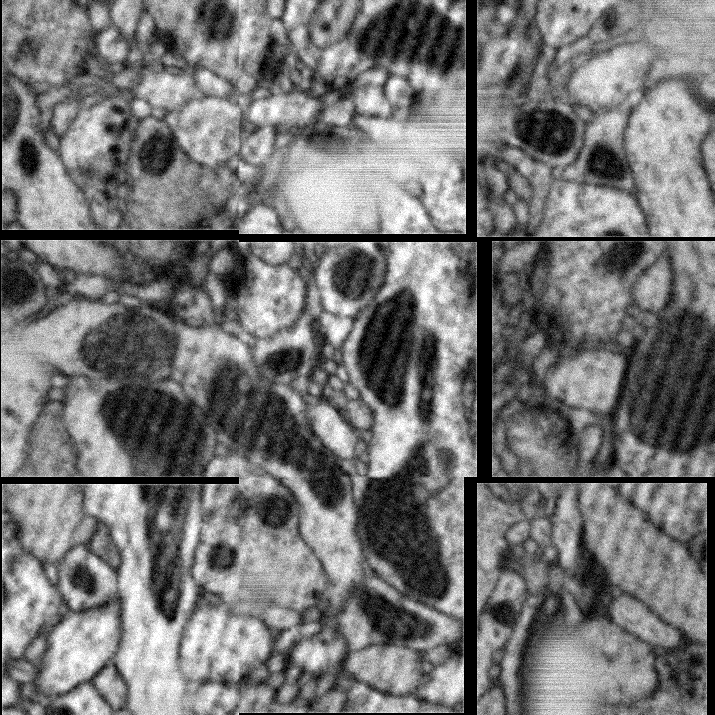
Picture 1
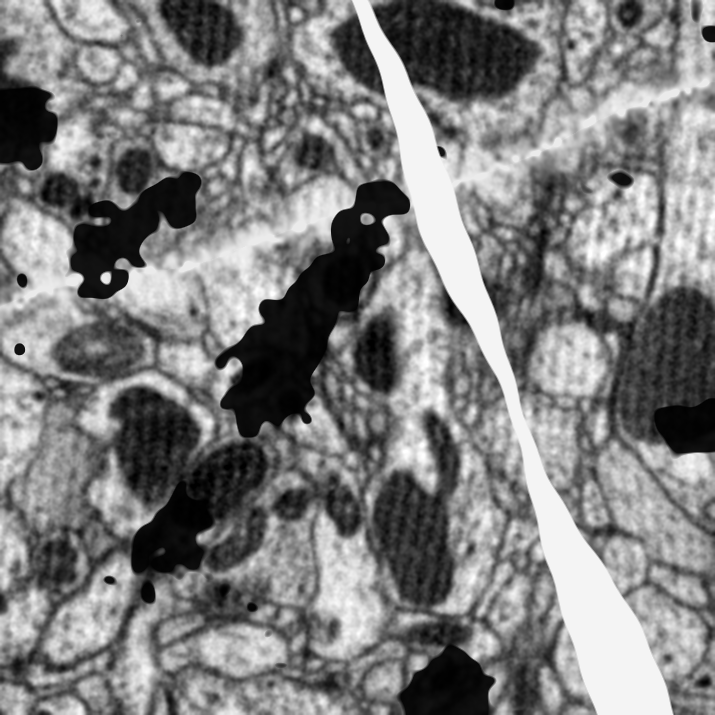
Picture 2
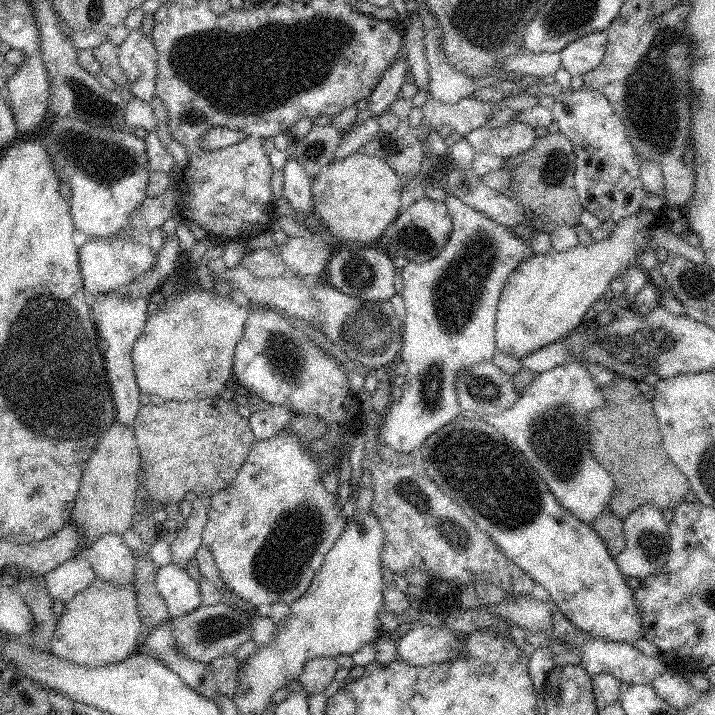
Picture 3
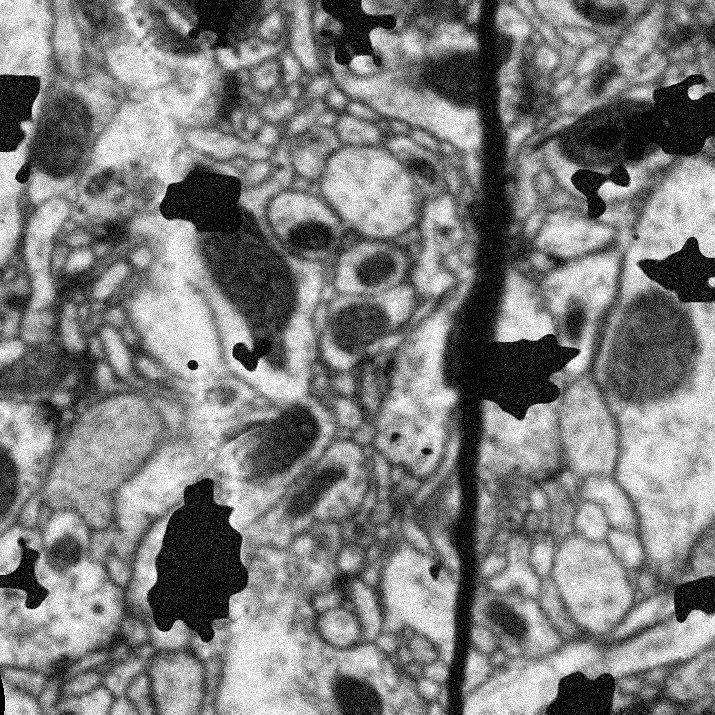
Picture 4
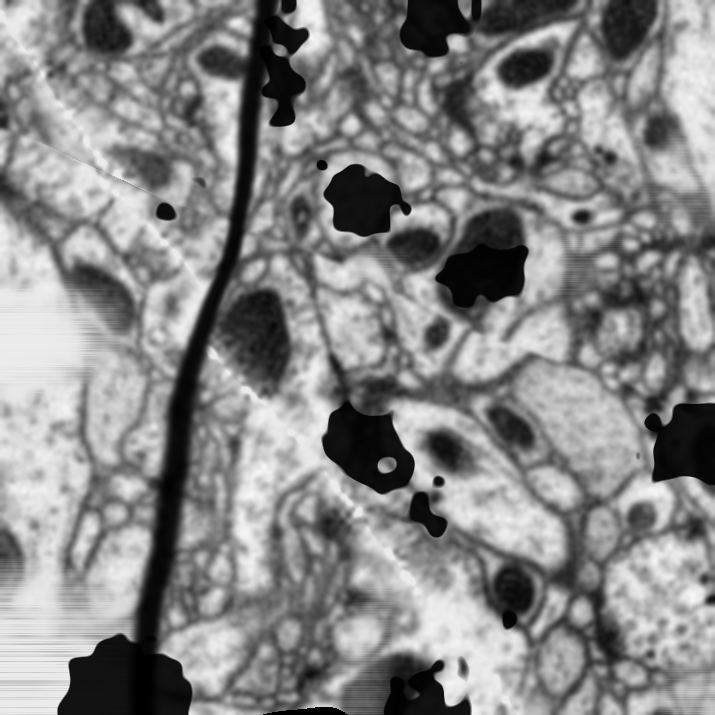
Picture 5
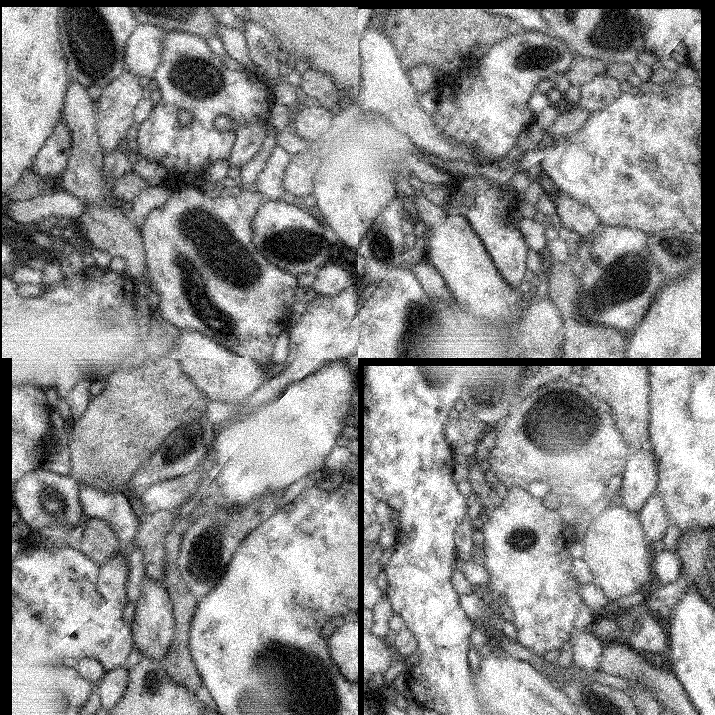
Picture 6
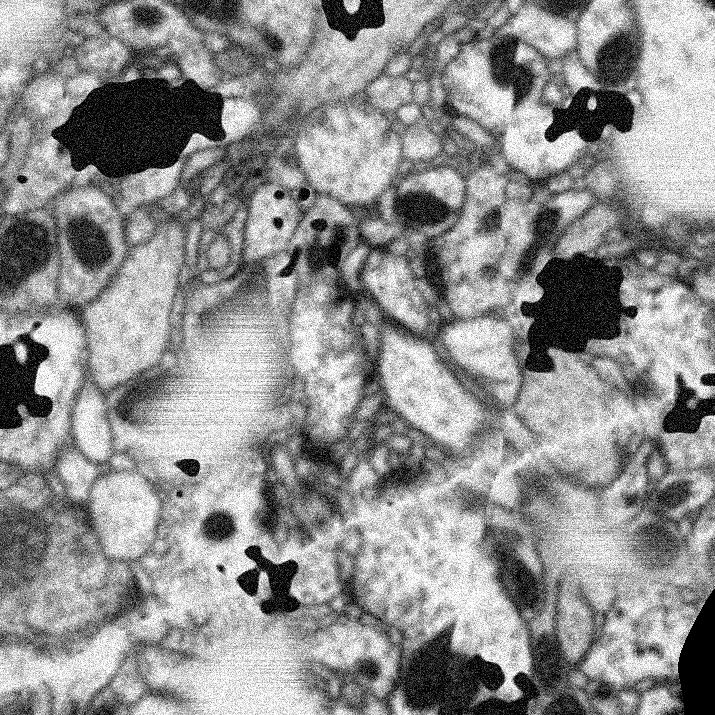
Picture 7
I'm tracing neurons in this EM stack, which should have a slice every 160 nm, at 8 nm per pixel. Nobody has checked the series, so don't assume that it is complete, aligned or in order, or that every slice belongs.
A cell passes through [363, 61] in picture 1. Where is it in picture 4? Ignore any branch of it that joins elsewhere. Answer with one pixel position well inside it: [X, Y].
[472, 91]

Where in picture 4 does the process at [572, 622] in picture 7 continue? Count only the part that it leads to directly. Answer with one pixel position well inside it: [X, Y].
[177, 686]

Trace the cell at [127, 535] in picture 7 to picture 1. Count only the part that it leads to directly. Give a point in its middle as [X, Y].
[601, 665]

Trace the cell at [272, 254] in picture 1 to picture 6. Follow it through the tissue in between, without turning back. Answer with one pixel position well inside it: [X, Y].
[284, 234]

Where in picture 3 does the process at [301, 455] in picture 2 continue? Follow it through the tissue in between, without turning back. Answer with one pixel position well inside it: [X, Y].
[341, 613]

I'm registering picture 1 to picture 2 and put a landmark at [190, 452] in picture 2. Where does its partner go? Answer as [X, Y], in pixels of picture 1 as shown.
[194, 452]

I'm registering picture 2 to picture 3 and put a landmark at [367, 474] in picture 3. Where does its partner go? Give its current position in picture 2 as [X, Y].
[346, 475]

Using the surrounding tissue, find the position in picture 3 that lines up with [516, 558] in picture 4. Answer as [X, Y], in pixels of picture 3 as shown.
[182, 578]

